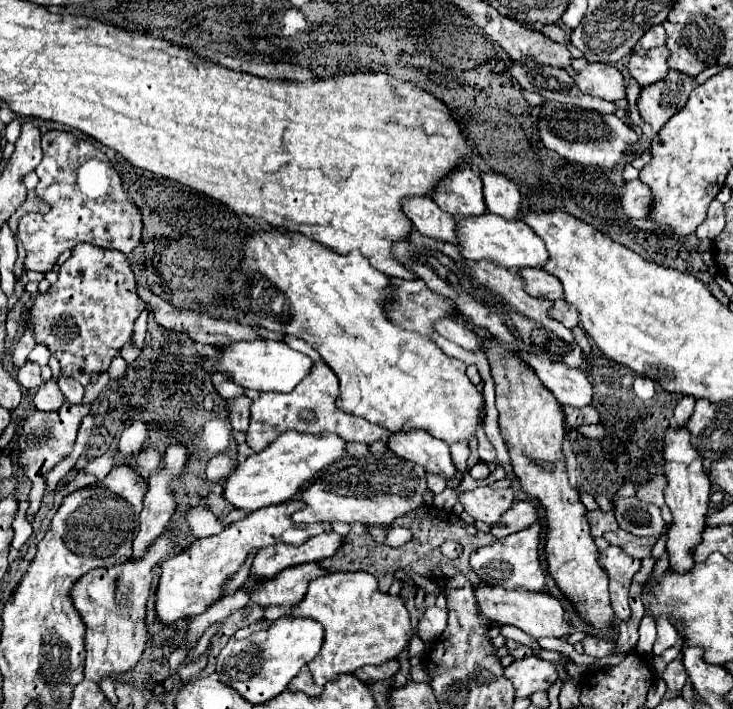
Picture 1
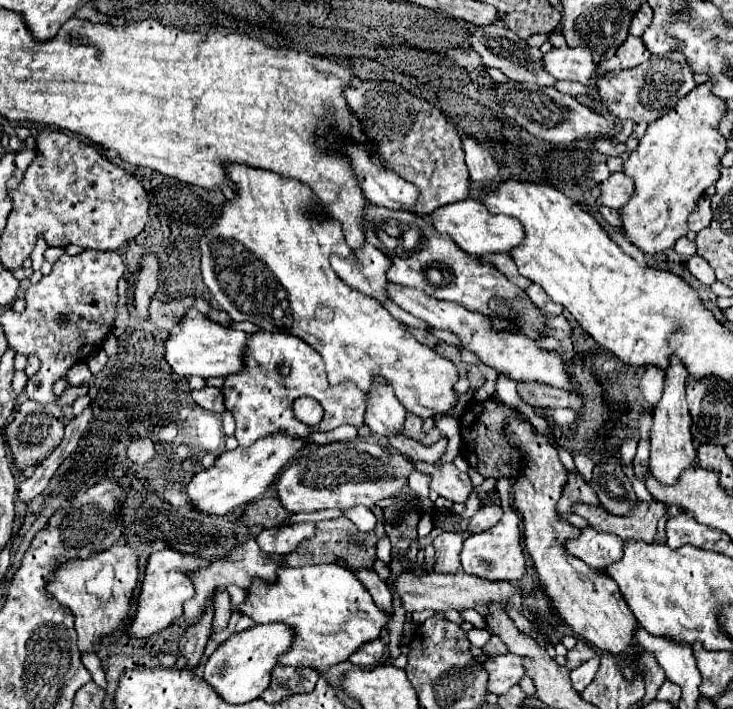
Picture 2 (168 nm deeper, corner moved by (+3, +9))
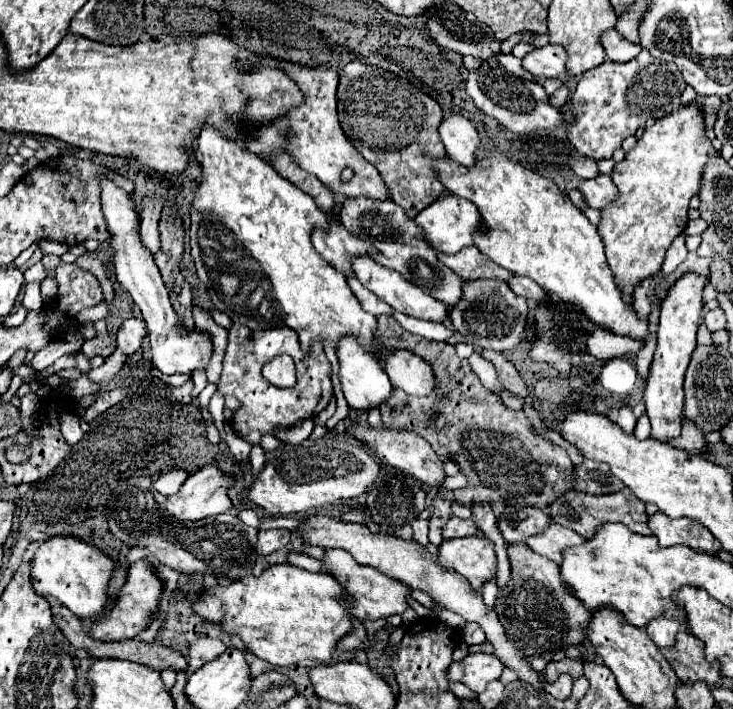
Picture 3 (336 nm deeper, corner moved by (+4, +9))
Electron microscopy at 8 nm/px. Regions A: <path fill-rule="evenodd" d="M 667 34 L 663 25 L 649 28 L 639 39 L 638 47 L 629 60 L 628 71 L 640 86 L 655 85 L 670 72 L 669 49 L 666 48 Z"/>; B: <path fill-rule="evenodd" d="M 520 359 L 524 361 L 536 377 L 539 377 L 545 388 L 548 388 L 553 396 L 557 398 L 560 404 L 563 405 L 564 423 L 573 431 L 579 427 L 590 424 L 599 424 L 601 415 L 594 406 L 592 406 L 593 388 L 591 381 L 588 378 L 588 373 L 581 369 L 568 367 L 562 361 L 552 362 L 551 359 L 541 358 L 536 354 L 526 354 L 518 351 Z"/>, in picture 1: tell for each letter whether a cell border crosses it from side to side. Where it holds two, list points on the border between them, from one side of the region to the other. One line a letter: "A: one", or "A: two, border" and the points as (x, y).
A: two, border (638, 46), (645, 48), (665, 47)
B: two, border (591, 405), (588, 404), (582, 407), (563, 406)

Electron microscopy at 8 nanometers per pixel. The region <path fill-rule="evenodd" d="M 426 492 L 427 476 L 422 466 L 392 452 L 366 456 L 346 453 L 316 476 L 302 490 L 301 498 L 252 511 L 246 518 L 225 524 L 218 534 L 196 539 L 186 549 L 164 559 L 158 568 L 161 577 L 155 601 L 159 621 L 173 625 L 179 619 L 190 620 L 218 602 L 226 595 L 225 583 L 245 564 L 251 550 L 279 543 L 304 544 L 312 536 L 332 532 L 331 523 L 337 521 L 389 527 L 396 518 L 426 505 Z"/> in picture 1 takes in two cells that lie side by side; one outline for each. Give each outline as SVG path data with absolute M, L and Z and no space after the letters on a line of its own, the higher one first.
M392 452L382 455L369 453L366 456L346 453L302 490L304 508L292 514L291 520L297 524L341 521L389 527L396 518L426 505L426 492L427 476L422 466L412 464Z
M298 497L283 504L252 511L246 518L225 524L224 530L218 534L196 539L186 549L164 559L158 568L161 577L155 601L159 621L164 625L173 625L179 619L190 620L218 602L226 595L225 583L245 564L251 550L259 551L279 543L300 545L312 536L332 532L331 523L292 522L291 515L302 508L303 500Z

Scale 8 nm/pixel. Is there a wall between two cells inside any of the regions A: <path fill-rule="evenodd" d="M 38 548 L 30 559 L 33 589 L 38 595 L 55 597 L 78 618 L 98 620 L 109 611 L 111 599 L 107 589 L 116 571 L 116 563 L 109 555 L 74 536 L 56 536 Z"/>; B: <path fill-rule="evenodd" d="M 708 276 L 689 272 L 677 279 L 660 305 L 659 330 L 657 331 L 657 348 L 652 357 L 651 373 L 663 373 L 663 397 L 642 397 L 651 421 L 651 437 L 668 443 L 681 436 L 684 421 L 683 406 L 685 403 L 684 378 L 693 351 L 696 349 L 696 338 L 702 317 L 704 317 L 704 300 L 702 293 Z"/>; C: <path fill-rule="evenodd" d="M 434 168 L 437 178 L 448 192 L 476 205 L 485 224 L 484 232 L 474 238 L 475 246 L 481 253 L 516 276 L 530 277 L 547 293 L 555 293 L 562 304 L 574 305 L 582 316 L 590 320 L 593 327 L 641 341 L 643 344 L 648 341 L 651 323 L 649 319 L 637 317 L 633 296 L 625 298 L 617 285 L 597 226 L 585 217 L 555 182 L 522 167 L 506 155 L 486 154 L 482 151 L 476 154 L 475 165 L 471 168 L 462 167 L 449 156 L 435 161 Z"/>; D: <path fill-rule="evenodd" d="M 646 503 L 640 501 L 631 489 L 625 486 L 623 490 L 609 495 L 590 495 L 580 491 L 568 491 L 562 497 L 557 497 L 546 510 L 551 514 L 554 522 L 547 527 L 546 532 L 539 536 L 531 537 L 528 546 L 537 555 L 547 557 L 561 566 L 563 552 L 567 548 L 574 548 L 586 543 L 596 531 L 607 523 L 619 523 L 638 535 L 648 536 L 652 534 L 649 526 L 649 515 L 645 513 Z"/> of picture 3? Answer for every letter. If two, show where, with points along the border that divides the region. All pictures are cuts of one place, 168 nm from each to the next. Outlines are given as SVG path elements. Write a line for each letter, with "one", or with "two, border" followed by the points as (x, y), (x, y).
A: one
B: one
C: one
D: two, border (554, 524), (562, 524), (573, 528), (587, 539)

